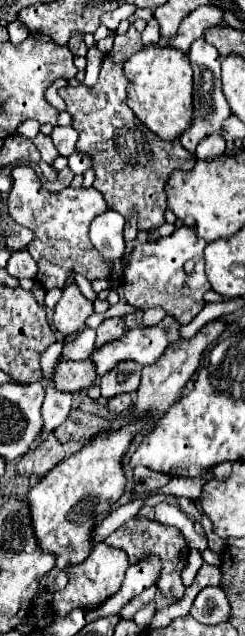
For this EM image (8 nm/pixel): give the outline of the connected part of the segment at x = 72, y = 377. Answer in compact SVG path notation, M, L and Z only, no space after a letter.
M63 360L57 366L57 376L55 376L55 384L57 388L61 388L63 392L77 392L77 390L85 390L91 388L95 384L95 364L93 360Z

